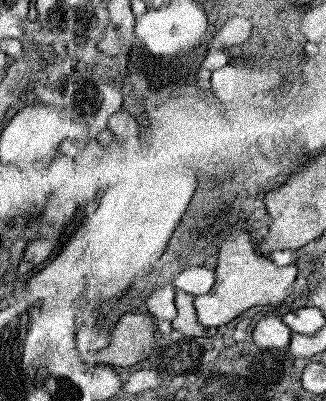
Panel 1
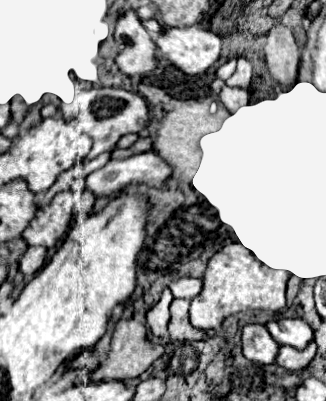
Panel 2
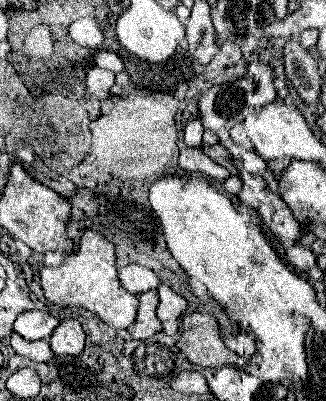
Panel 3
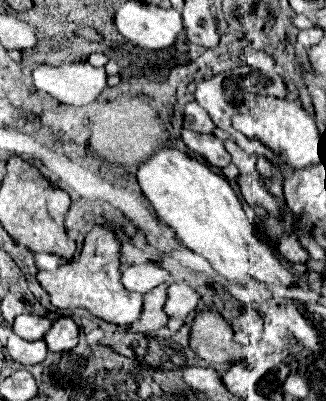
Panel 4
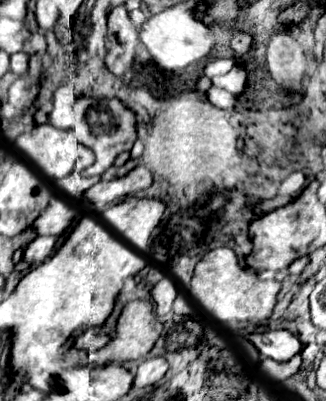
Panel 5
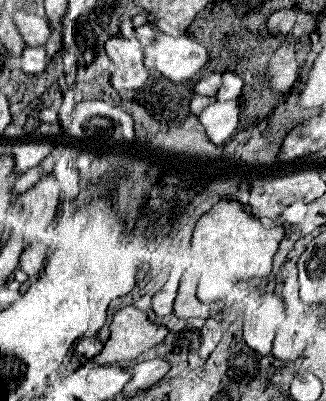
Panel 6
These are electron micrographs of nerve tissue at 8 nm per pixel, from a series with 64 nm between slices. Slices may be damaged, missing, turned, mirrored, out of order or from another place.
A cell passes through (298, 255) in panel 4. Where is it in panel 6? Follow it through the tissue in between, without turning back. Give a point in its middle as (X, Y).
(32, 259)

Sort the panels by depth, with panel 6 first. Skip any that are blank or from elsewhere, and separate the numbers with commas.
6, 2, 5, 3, 1, 4

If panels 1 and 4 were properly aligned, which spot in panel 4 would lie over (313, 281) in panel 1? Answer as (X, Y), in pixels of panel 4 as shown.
(20, 287)

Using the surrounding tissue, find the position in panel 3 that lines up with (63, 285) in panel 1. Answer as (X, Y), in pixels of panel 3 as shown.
(272, 288)

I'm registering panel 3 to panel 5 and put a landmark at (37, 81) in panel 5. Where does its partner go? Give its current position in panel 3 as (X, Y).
(285, 59)

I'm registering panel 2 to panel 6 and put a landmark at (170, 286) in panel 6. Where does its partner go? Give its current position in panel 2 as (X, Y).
(163, 306)

